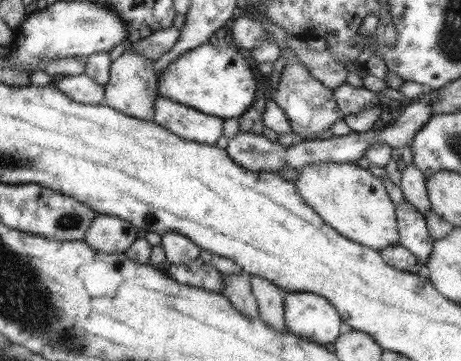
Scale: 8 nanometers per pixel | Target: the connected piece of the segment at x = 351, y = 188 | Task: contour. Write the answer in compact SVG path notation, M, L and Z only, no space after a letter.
M349 162L310 163L301 167L294 182L305 203L349 241L368 246L378 252L399 243L396 208L390 200L383 182L365 168Z

